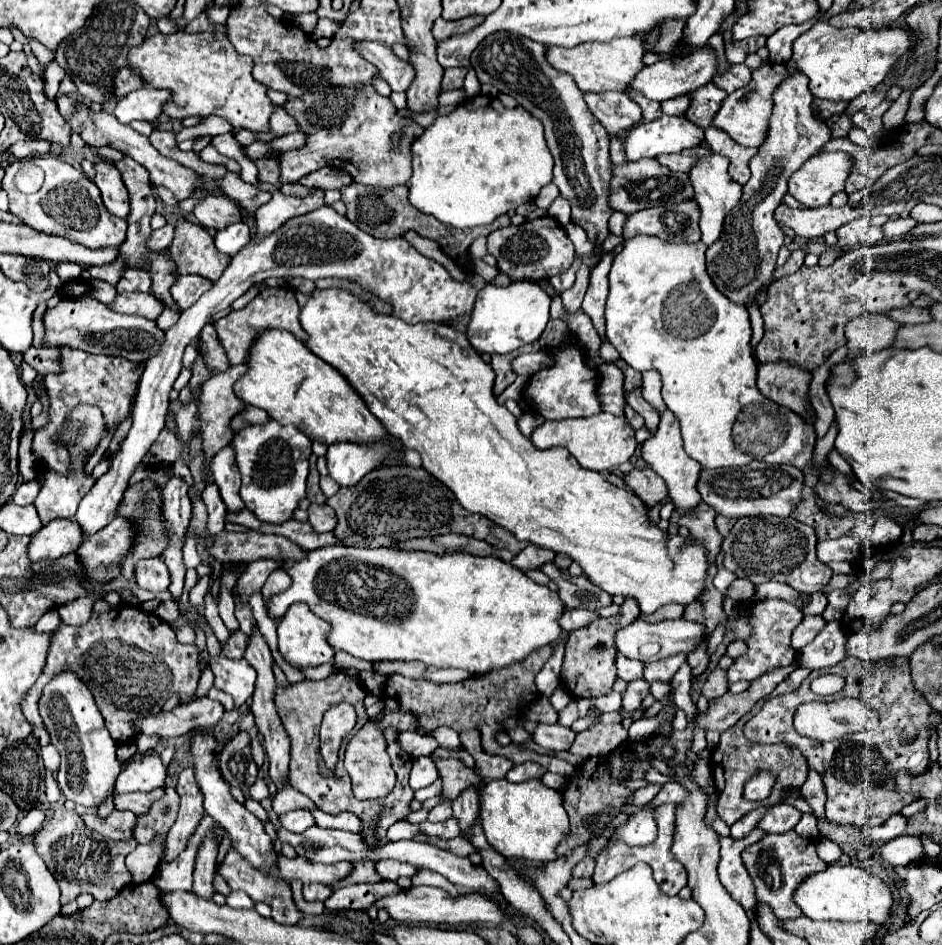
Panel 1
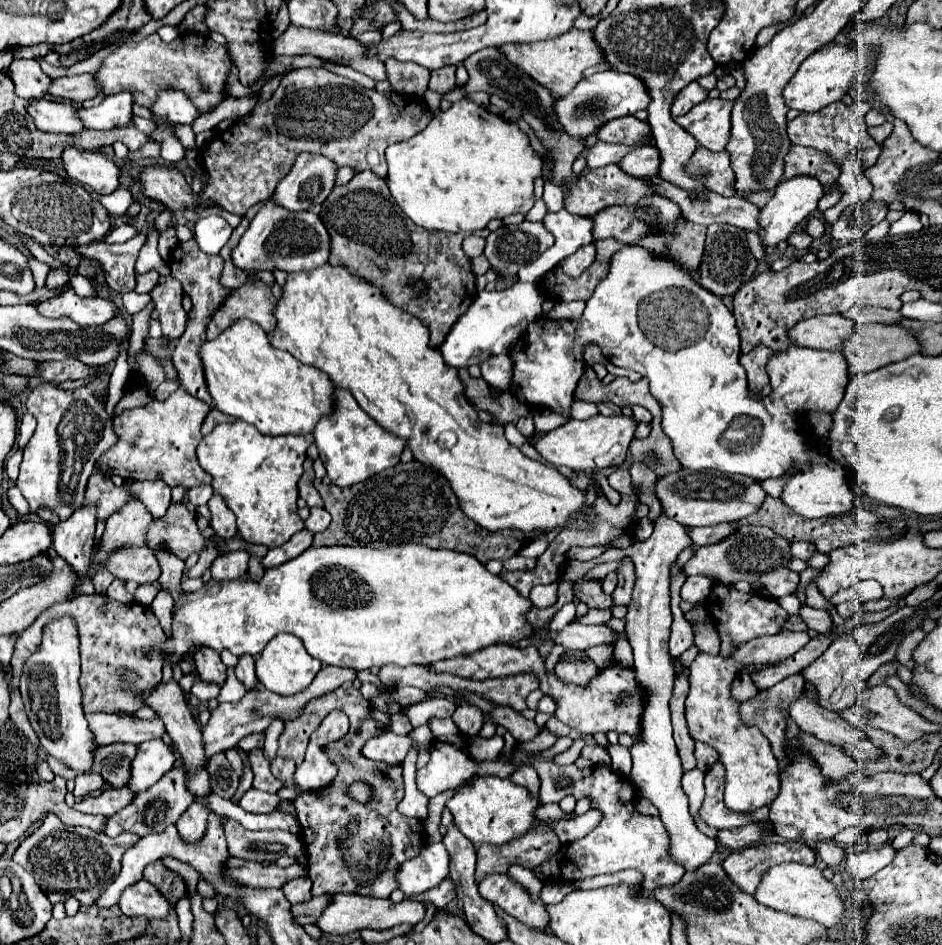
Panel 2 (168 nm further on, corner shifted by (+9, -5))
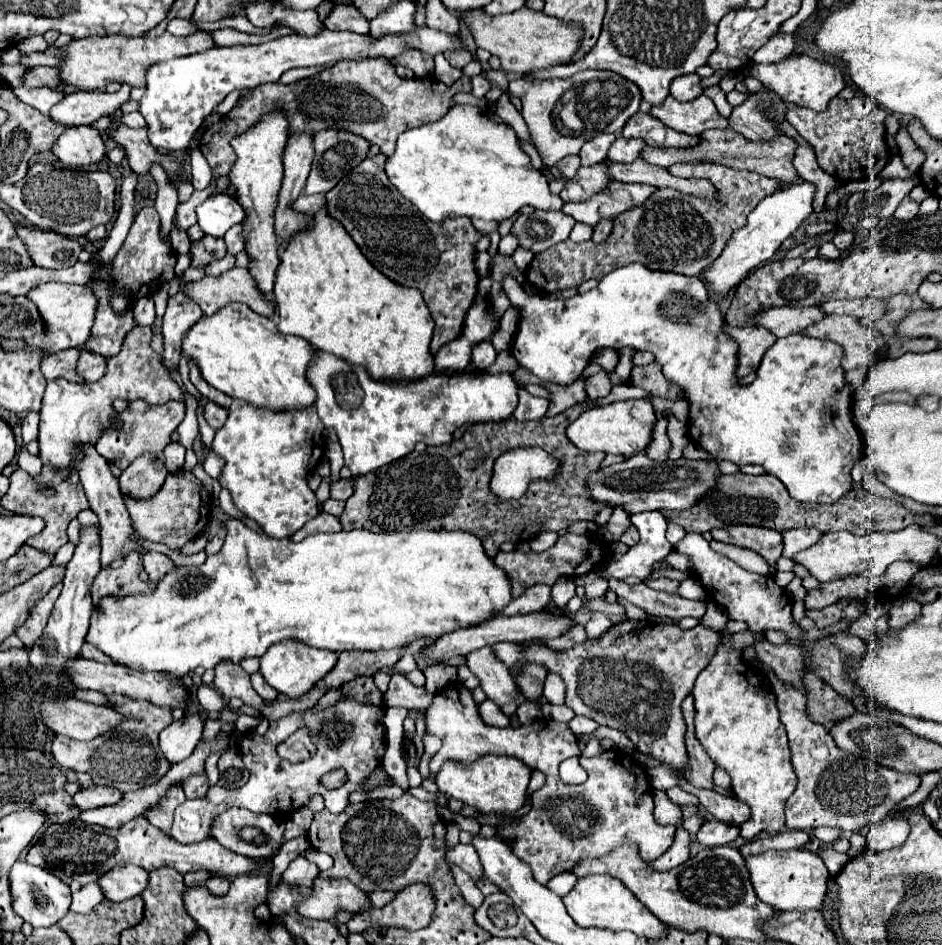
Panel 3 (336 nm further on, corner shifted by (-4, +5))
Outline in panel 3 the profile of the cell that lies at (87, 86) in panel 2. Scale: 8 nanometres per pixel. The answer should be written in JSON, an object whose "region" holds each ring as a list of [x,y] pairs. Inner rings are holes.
{"region":[[[37,66],[31,68],[25,74],[25,86],[27,88],[39,88],[39,86],[47,86],[47,88],[63,88],[63,84],[57,80],[57,68],[45,68],[45,66]]]}

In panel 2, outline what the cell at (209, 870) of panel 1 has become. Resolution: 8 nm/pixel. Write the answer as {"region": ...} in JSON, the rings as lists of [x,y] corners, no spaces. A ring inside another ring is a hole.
{"region":[[[194,802],[192,806],[188,806],[188,810],[182,814],[182,818],[176,822],[176,826],[178,826],[180,834],[184,834],[184,840],[194,842],[196,838],[200,838],[200,834],[204,834],[206,822],[208,822],[208,810],[204,806],[200,806],[198,802]]]}

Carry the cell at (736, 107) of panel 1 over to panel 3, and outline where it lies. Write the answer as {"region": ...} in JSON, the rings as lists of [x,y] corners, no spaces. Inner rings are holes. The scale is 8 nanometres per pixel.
{"region":[[[701,94],[699,98],[695,98],[691,102],[679,102],[673,96],[669,96],[663,106],[659,106],[659,108],[653,106],[649,114],[659,118],[665,126],[669,126],[677,132],[691,134],[691,136],[699,136],[711,128],[723,130],[729,126],[729,120],[725,116],[717,114],[713,100],[707,98],[705,94]]]}

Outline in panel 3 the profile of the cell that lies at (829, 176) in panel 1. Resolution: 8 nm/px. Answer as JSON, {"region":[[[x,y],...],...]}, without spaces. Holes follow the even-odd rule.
{"region":[[[803,180],[799,184],[785,186],[785,188],[777,190],[775,194],[767,196],[765,200],[761,200],[757,204],[757,208],[749,214],[747,226],[743,230],[733,232],[723,254],[713,262],[713,266],[709,266],[703,272],[707,282],[709,282],[711,292],[725,294],[729,288],[739,284],[751,268],[759,266],[761,262],[771,260],[775,256],[775,252],[779,250],[779,246],[783,244],[783,240],[787,240],[791,234],[795,234],[797,228],[811,216],[811,212],[813,212],[811,204],[813,204],[815,192],[817,192],[815,184]]]}

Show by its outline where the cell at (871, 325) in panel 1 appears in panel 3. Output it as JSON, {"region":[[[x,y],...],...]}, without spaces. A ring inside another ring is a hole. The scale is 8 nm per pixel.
{"region":[[[779,306],[769,308],[757,316],[759,326],[767,326],[775,336],[785,338],[791,334],[803,334],[805,328],[813,326],[817,320],[823,320],[825,312],[819,306],[809,308],[793,308],[793,306]]]}

